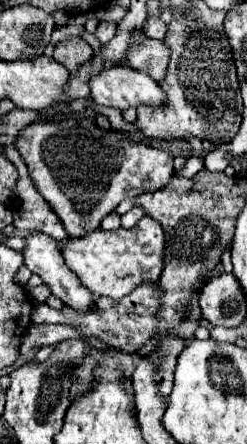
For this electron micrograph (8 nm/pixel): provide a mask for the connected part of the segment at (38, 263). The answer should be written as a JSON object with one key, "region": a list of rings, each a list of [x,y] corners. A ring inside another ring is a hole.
{"region":[[[30,233],[30,235],[26,237],[24,265],[26,265],[34,275],[42,277],[42,281],[50,287],[52,295],[58,297],[66,307],[72,307],[74,311],[80,311],[80,313],[92,311],[92,309],[96,307],[96,303],[94,303],[94,299],[92,299],[92,293],[90,293],[86,287],[82,287],[80,279],[66,267],[64,259],[62,259],[62,253],[58,251],[58,243],[56,243],[52,237],[48,237],[48,235],[44,235],[44,233]]]}

